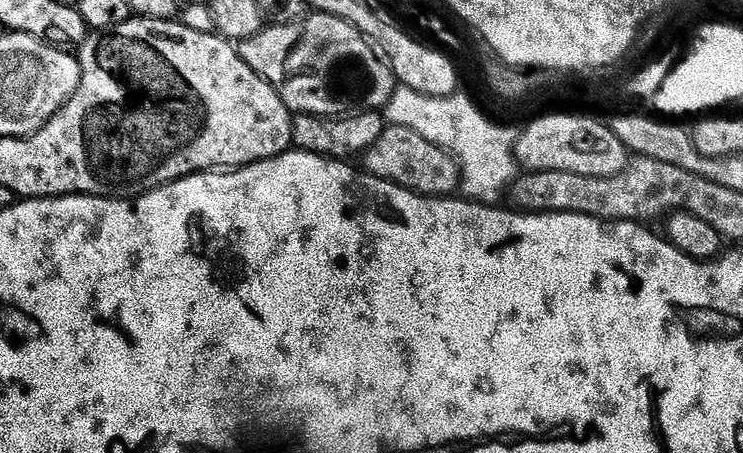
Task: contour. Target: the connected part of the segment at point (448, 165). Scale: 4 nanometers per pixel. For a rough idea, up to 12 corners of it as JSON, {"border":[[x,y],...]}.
{"border":[[402,126],[385,127],[363,171],[420,196],[462,184],[449,152]]}

